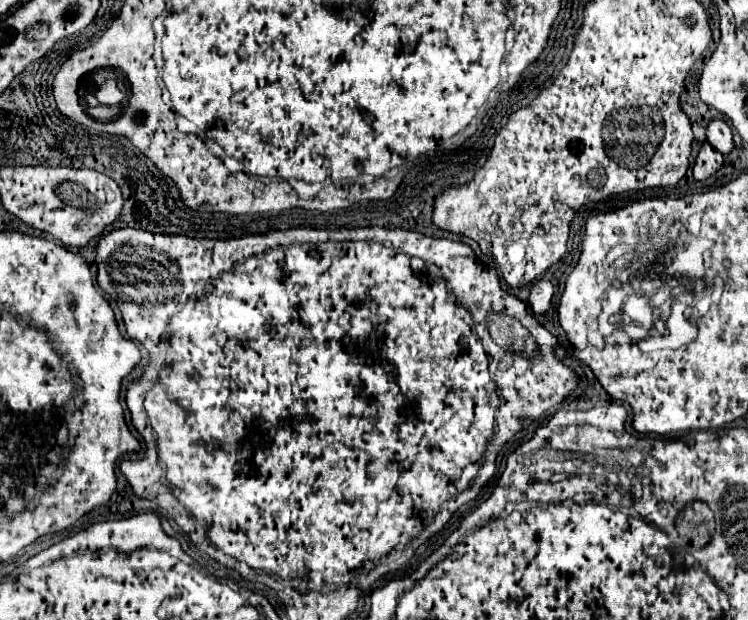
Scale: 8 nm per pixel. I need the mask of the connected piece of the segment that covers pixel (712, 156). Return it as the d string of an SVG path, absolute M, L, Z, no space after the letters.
M704 144L694 164L694 178L698 182L704 182L710 176L714 176L722 168L722 164L724 164L724 156L720 156L720 152L714 150L710 144Z

